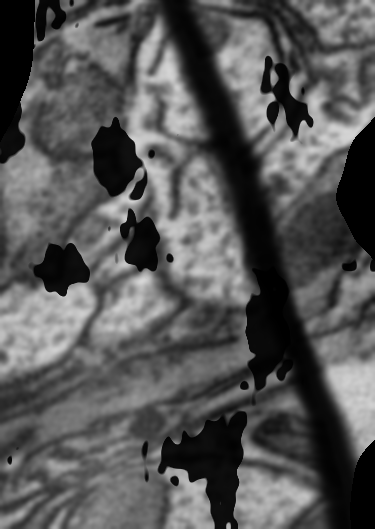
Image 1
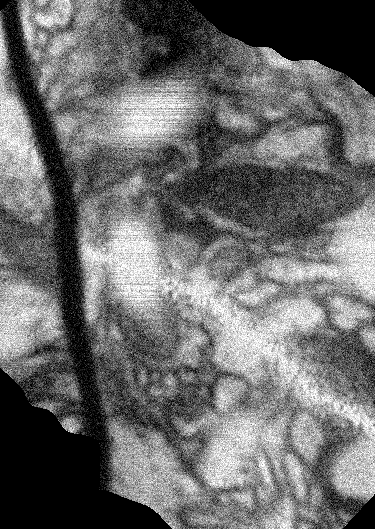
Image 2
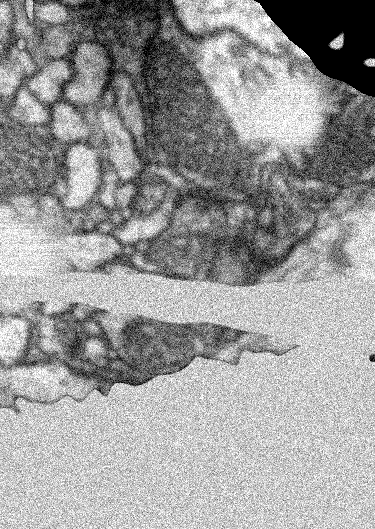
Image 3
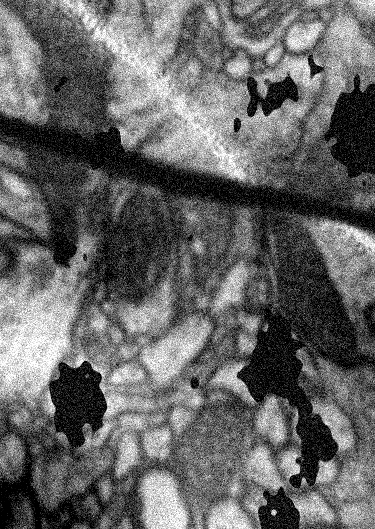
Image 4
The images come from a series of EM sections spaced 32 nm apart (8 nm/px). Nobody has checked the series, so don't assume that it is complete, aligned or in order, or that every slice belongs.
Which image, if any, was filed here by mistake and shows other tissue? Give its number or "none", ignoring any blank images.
1

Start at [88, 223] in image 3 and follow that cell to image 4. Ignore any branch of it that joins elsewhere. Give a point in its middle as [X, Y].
[226, 348]

